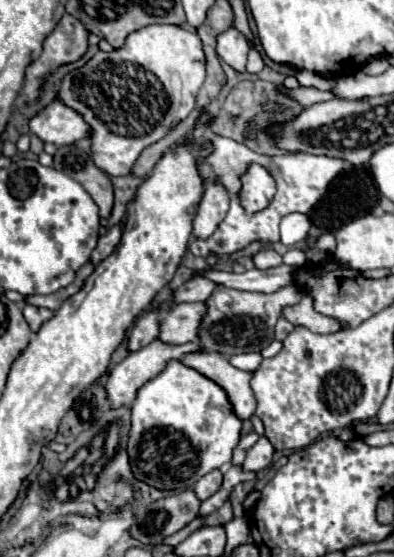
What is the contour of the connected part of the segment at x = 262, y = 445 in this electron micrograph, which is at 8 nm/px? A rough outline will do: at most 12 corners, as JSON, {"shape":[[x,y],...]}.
{"shape":[[267,436],[247,452],[245,470],[257,472],[271,464],[273,444]]}

